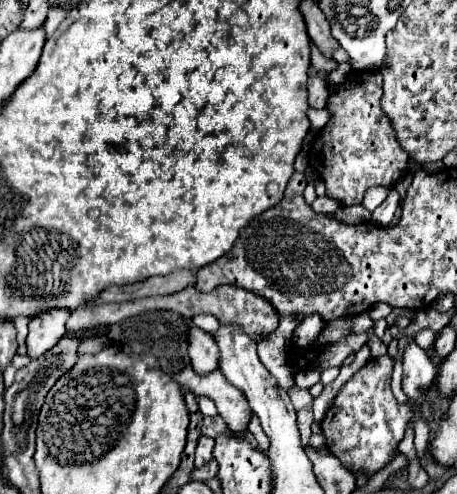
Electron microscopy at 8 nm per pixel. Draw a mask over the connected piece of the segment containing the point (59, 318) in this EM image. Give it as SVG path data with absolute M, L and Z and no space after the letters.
M48 311L38 315L38 319L30 321L30 333L26 337L28 357L38 359L46 351L58 343L66 333L66 319L70 317L70 311Z

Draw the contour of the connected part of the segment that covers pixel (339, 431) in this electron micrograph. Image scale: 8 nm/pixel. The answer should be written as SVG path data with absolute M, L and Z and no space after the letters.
M388 355L370 359L360 371L352 375L352 379L342 385L320 423L326 437L326 449L336 455L340 463L344 463L344 467L348 467L352 473L364 469L370 477L382 469L394 455L398 443L404 437L406 425L412 419L412 409L398 403L390 389L392 367L394 361Z

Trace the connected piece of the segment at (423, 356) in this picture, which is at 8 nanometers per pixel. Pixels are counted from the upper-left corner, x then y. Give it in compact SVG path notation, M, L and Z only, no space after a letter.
M414 341L404 347L404 375L402 375L402 389L408 397L420 399L420 403L426 403L426 393L432 385L432 379L438 371L438 367L432 363L428 353L420 349Z

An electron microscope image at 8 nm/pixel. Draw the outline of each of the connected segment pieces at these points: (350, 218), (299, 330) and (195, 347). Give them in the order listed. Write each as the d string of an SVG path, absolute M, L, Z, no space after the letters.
M354 205L354 207L340 207L334 213L328 213L328 217L342 221L346 225L356 225L362 221L370 221L370 211L366 211L362 205Z
M310 315L310 317L304 317L302 323L298 323L298 327L294 329L292 333L292 341L294 345L298 347L304 347L308 343L312 343L320 331L324 329L324 319L320 315Z
M186 319L188 323L188 355L190 363L196 373L208 375L210 371L218 369L218 349L214 347L214 337L200 327L192 323L192 319Z

